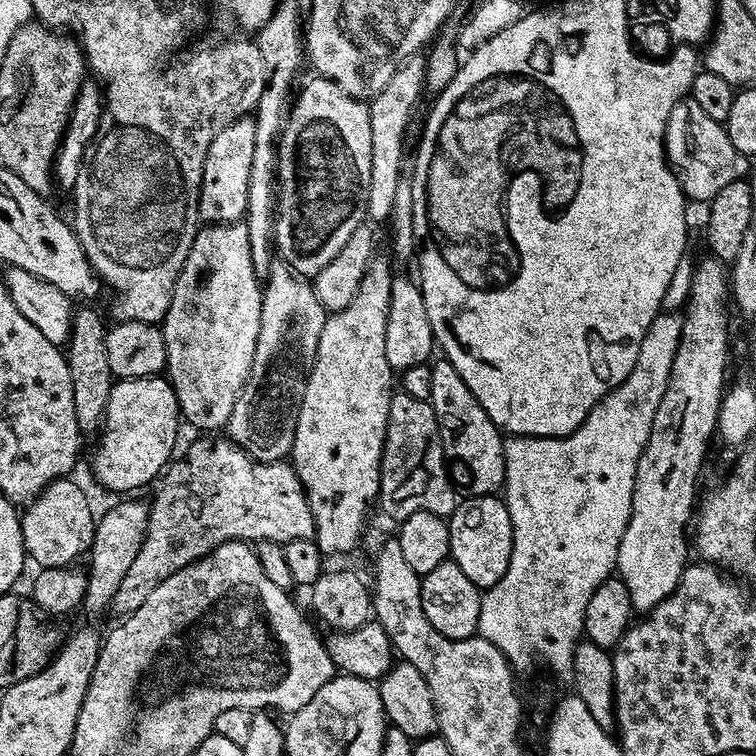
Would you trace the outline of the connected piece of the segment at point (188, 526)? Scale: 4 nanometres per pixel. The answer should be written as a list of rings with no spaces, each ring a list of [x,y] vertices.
[[[227,438],[196,440],[189,446],[188,453],[178,460],[169,463],[166,471],[159,477],[160,489],[156,492],[156,501],[151,501],[148,510],[148,535],[142,542],[142,550],[138,550],[138,558],[134,558],[130,570],[126,570],[126,578],[122,578],[122,586],[118,586],[118,594],[114,594],[112,599],[111,611],[120,612],[121,617],[138,610],[138,606],[142,606],[142,602],[146,602],[146,598],[150,598],[158,585],[170,578],[170,574],[208,556],[227,540],[269,540],[286,545],[292,540],[310,540],[316,535],[316,523],[304,487],[291,463],[275,460],[264,464],[253,456],[247,456],[237,444]]]

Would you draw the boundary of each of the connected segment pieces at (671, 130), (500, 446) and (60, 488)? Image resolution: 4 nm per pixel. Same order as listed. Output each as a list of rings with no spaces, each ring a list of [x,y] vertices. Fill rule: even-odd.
[[[685,98],[676,103],[670,110],[670,118],[664,131],[664,155],[676,174],[676,181],[689,201],[704,200],[710,202],[730,182],[743,180],[749,174],[749,157],[734,150],[730,142],[727,127],[721,121],[710,118],[698,107],[698,102]]]
[[[446,358],[431,365],[430,403],[436,415],[437,426],[447,455],[461,460],[472,475],[472,489],[476,494],[496,494],[504,487],[504,441],[501,429],[486,414],[484,407],[474,398],[470,386],[454,370]]]
[[[72,478],[50,482],[23,509],[20,529],[24,550],[29,561],[40,568],[66,568],[77,563],[80,555],[87,553],[96,533],[97,517],[92,516],[88,496]]]

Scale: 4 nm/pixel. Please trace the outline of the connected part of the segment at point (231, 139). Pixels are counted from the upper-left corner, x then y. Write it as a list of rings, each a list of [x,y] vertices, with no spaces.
[[[245,114],[225,123],[224,129],[210,142],[200,183],[200,218],[208,224],[234,224],[244,219],[246,190],[250,190],[250,166],[254,163],[256,121]]]

